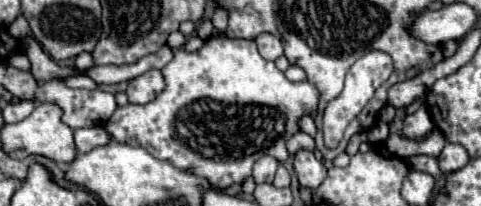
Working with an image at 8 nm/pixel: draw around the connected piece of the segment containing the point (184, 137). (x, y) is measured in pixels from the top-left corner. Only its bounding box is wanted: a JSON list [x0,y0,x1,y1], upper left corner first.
[106,34,320,190]

